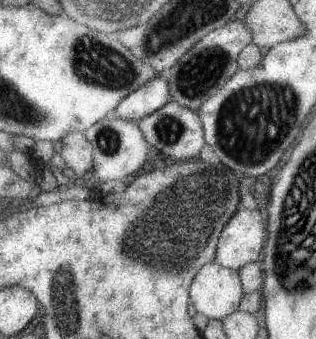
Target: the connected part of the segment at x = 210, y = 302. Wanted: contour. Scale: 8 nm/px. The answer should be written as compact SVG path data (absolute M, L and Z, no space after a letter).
M214 261L205 263L189 285L189 303L192 303L194 309L208 320L221 321L223 317L238 309L242 294L243 289L237 270L222 267Z

